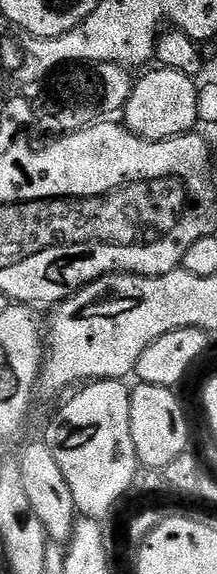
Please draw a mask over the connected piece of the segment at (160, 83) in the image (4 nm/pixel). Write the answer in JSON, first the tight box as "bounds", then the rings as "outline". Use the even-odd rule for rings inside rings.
{"bounds":[124,69,199,142],"outline":[[[155,69],[133,83],[130,99],[124,109],[126,129],[136,136],[147,138],[149,142],[159,142],[165,138],[191,133],[199,125],[196,112],[198,86],[195,79],[185,75],[183,71]]]}

